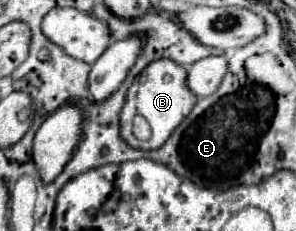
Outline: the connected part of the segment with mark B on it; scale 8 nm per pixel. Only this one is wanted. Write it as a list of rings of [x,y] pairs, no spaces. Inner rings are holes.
[[[157,59],[153,63],[149,63],[133,81],[133,85],[127,91],[125,97],[125,105],[121,111],[121,137],[135,149],[159,149],[169,135],[179,127],[179,123],[191,113],[197,97],[191,93],[191,89],[187,87],[187,69],[171,59]],[[135,115],[143,115],[153,133],[149,141],[139,141],[133,137],[131,127],[133,127],[133,117]]]

